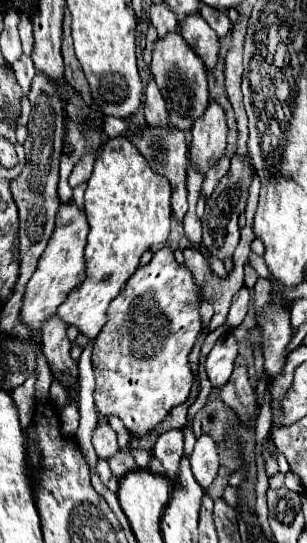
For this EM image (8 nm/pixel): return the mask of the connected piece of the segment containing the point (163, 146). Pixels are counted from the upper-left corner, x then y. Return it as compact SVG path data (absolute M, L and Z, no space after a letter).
M148 127L144 131L138 131L136 135L126 133L126 137L136 145L136 149L146 157L148 165L158 173L164 175L170 181L172 187L172 217L182 223L186 211L188 211L188 201L186 201L186 161L188 161L188 143L186 143L186 133L174 127Z

